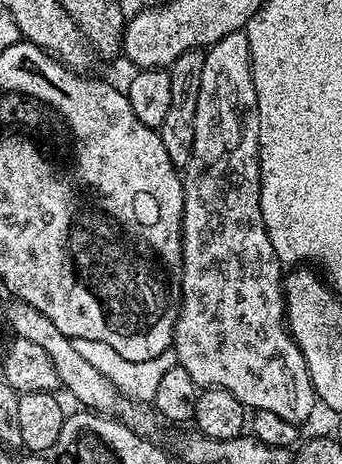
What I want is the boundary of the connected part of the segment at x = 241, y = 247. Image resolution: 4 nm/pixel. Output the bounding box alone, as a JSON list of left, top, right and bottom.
[173,30,317,424]

